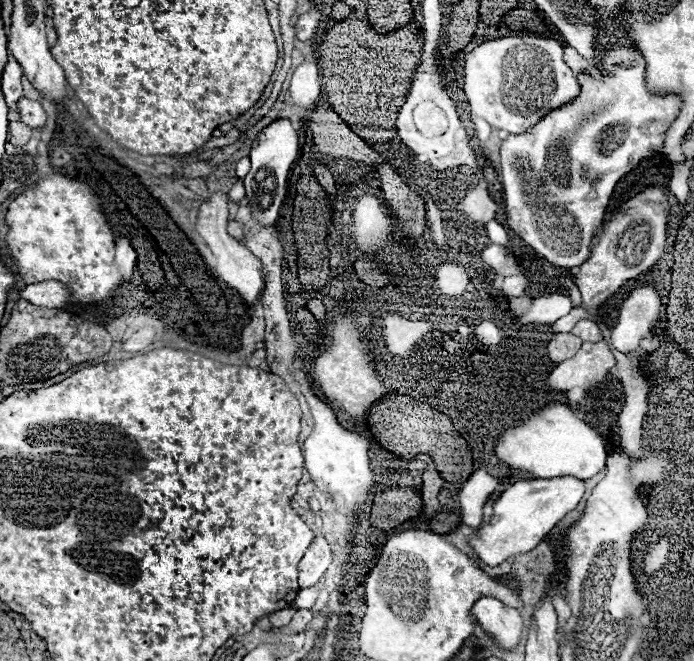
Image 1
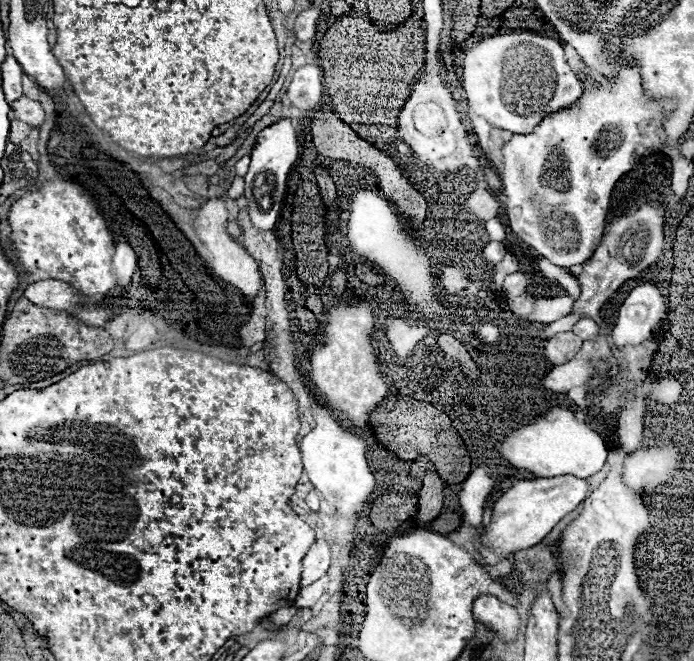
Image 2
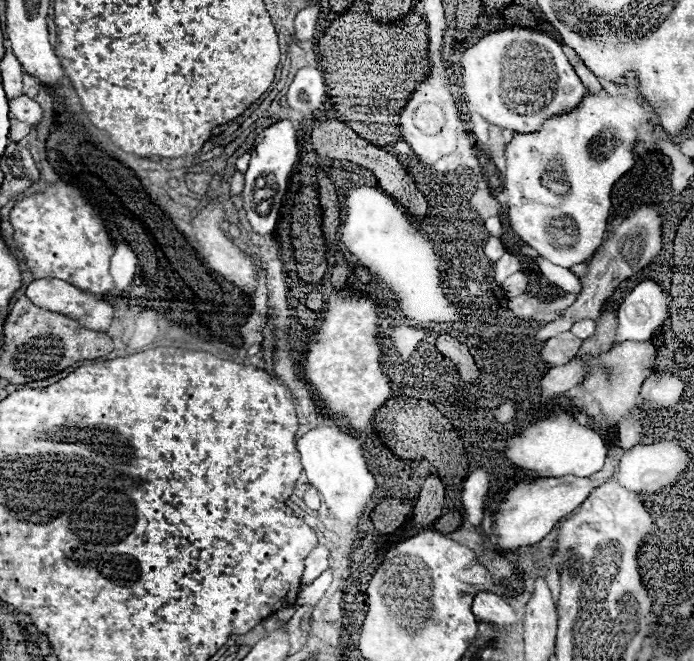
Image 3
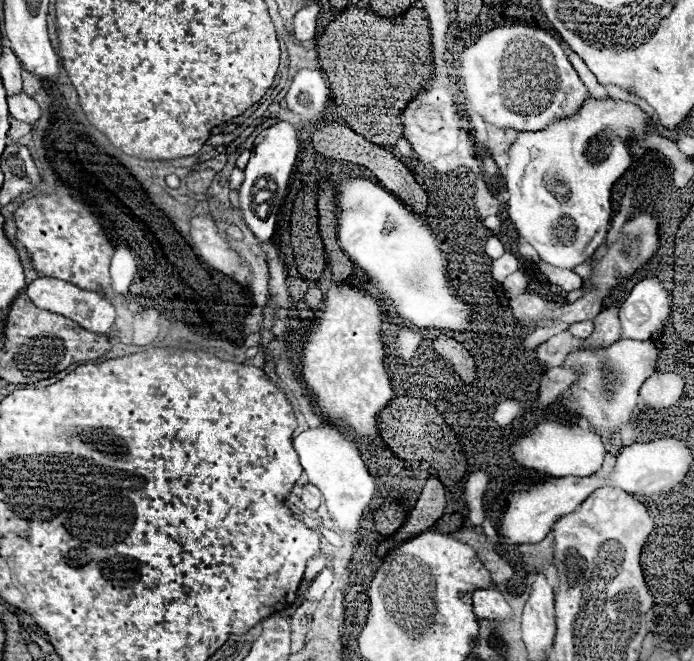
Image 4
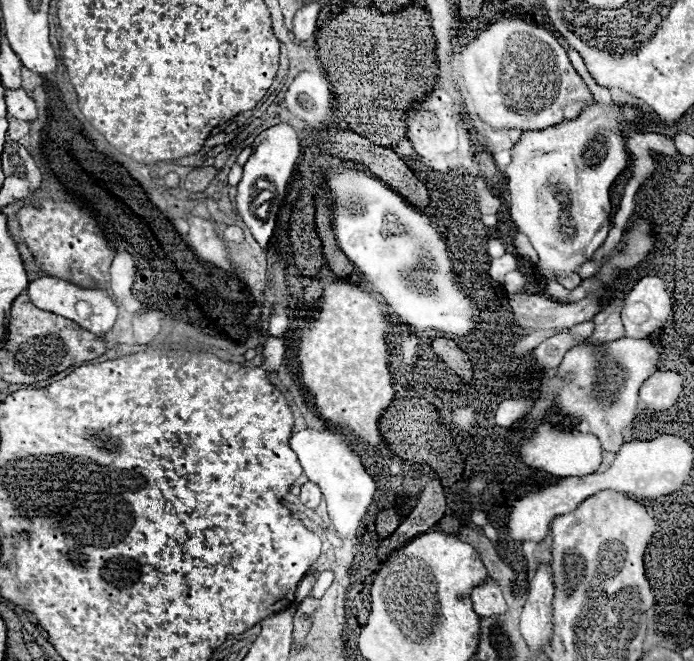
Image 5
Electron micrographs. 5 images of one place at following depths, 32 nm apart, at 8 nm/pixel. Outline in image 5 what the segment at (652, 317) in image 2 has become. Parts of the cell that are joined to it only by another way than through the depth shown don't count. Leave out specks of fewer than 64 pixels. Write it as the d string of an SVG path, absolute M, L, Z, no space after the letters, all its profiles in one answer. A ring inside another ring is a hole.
M658 276L640 278L630 290L622 308L622 322L628 338L648 338L672 314L672 300L666 282Z

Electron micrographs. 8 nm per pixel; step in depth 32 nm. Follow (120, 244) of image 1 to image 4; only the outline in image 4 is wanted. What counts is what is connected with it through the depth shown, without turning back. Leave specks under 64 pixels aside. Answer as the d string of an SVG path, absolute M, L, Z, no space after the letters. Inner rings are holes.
M118 248L112 258L110 274L112 274L112 290L116 294L128 296L128 288L136 274L136 256L128 248Z

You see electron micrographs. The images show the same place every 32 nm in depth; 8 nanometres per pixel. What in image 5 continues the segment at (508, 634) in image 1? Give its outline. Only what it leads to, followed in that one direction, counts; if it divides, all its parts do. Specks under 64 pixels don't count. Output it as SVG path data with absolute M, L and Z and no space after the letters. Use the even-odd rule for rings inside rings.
M492 578L474 586L472 602L474 602L474 610L480 618L488 618L488 616L506 612L506 602L502 598L502 590L500 590L498 582Z

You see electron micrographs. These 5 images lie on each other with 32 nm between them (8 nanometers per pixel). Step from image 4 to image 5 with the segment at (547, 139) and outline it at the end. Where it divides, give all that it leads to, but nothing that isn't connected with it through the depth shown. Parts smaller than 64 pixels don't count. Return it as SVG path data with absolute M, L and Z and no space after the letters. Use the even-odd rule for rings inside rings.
M594 102L586 106L584 112L574 120L560 122L544 130L526 132L512 148L514 160L506 170L508 190L512 196L510 216L516 228L528 236L534 250L538 252L538 270L544 274L546 280L554 280L554 276L558 274L576 274L578 268L588 262L594 252L604 244L612 218L608 188L612 186L616 176L628 166L628 154L618 124L640 132L640 118L642 114L628 104L604 106Z

